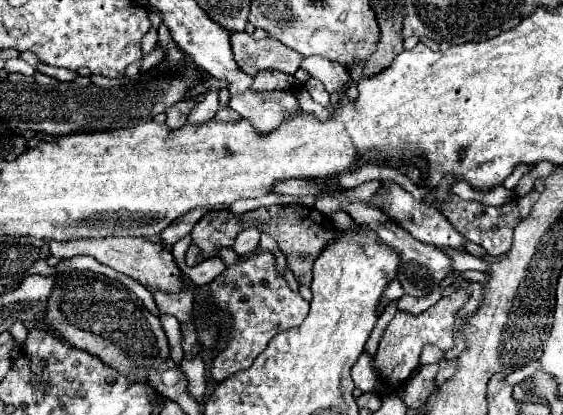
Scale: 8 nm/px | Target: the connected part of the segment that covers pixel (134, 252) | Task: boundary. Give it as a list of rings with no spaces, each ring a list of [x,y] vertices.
[[[109,236],[109,238],[87,238],[87,240],[69,240],[69,242],[57,242],[51,240],[49,242],[51,254],[55,258],[69,258],[69,256],[77,256],[77,254],[89,254],[93,256],[97,262],[111,266],[113,270],[131,276],[133,280],[141,282],[149,292],[179,292],[181,288],[181,272],[175,266],[173,254],[169,250],[165,250],[161,244],[155,244],[147,238],[119,238],[119,236]]]

